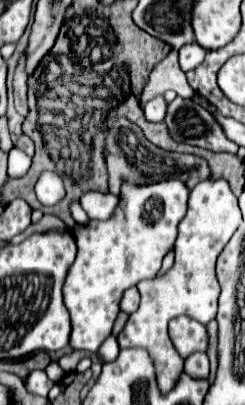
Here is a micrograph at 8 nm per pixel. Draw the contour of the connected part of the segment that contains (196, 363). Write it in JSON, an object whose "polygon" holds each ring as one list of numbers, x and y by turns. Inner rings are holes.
{"polygon":[[196,352,196,354,190,354,186,360,184,360,184,370,194,376,194,378,208,378,210,374,210,364,208,364,208,356,204,352]]}

